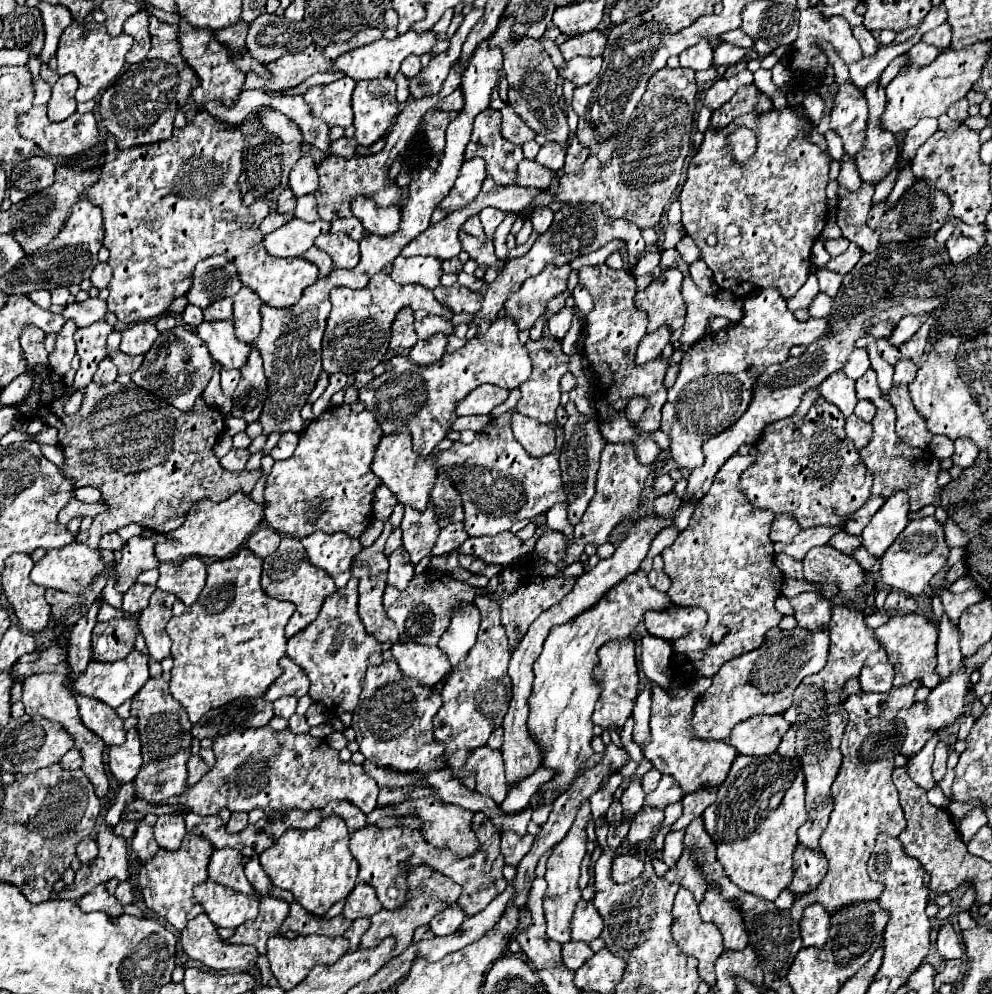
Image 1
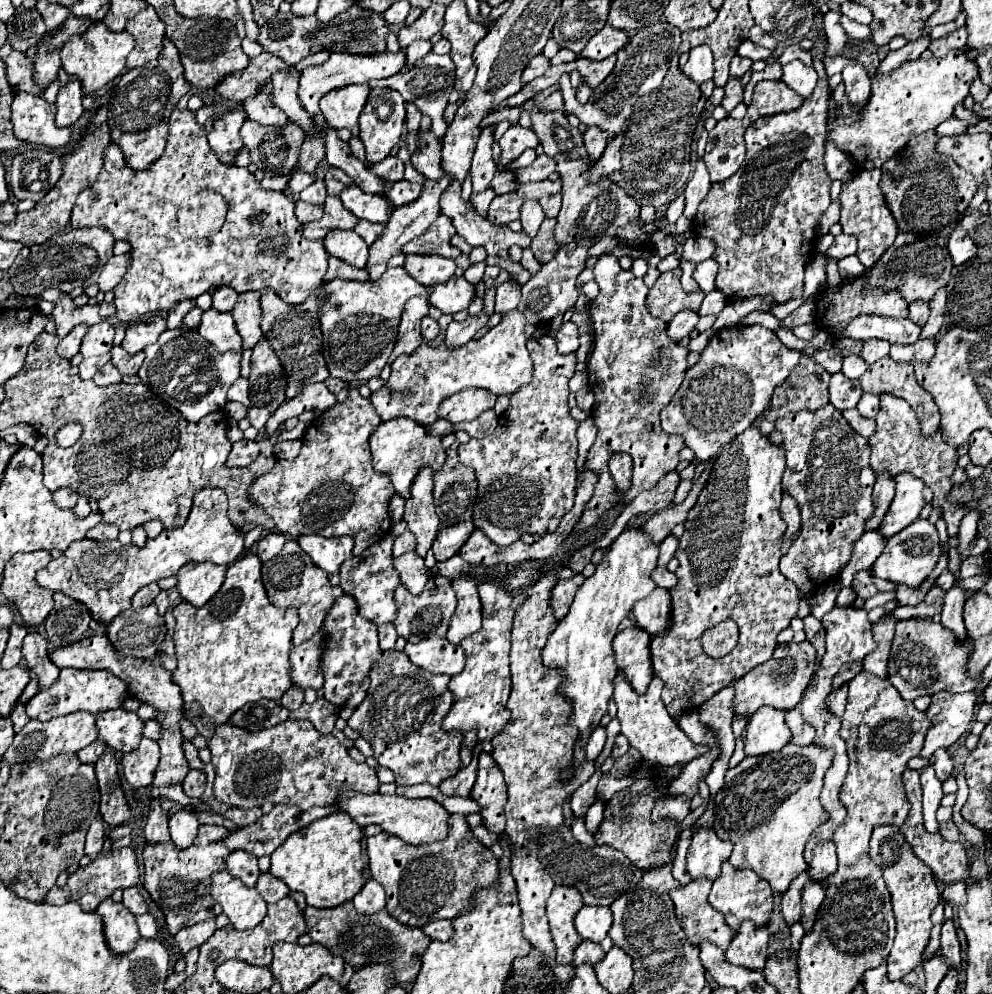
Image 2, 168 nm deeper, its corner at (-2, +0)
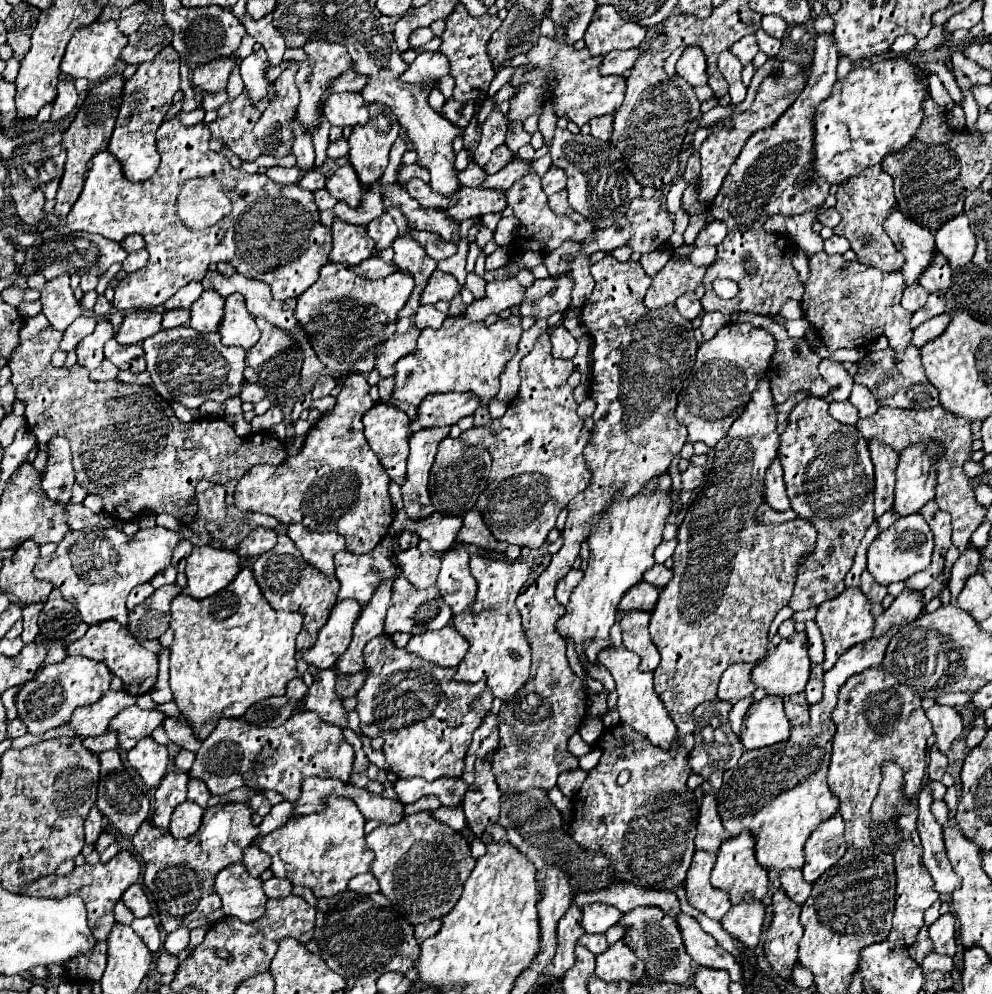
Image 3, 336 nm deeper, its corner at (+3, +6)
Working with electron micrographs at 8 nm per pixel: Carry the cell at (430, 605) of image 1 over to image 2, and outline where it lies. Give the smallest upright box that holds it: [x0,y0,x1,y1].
[395,576,457,642]

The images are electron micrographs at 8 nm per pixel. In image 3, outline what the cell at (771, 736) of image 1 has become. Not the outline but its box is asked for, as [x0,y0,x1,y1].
[740,696,790,750]

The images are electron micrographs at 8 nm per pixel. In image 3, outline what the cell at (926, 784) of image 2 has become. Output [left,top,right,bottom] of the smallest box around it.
[918,786,958,896]

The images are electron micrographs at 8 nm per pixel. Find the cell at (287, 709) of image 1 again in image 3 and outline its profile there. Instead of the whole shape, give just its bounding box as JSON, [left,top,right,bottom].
[286,678,308,700]

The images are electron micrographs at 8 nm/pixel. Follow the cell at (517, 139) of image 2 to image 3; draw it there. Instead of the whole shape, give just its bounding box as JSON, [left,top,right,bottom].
[484,144,512,174]

